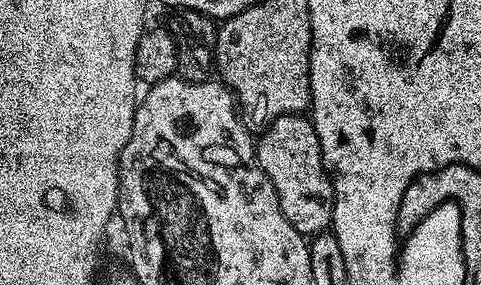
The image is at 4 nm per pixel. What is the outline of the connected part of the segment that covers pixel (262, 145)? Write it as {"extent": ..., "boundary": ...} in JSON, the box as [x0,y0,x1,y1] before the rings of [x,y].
{"extent":[255,114,336,238],"boundary":[[[304,114],[280,116],[261,132],[264,133],[255,141],[256,161],[259,162],[266,178],[270,178],[278,194],[278,206],[282,214],[286,214],[286,222],[290,222],[290,226],[294,226],[294,230],[298,230],[306,238],[317,236],[319,232],[329,231],[332,226],[332,211],[336,195],[332,189],[332,181],[324,167],[318,134],[314,130],[311,119]]]}

